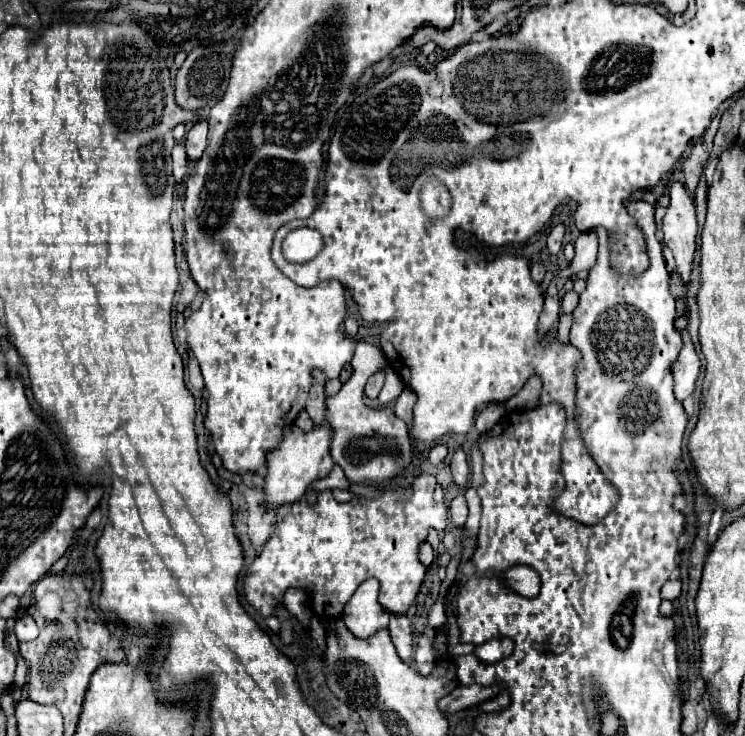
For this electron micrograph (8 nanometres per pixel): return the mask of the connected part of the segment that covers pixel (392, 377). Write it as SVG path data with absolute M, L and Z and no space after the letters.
M387 370L387 380L385 380L385 386L383 386L383 390L381 390L381 394L379 394L377 400L383 406L387 406L387 404L391 404L393 400L399 398L399 394L403 392L403 388L405 388L405 384L403 384L401 376L395 370Z

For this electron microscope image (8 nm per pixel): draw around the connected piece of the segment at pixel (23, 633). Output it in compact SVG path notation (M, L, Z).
M29 614L17 618L17 624L15 624L15 636L17 636L19 642L31 642L31 640L37 638L37 634L39 634L37 624L35 624L35 620L33 620Z

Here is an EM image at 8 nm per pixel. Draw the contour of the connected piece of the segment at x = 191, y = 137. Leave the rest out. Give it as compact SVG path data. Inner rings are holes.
M199 120L185 136L185 148L187 148L187 158L197 162L207 146L207 120Z

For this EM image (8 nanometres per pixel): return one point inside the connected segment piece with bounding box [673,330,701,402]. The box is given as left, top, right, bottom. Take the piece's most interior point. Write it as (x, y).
(685, 370)

